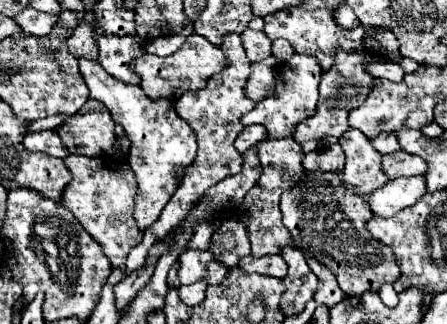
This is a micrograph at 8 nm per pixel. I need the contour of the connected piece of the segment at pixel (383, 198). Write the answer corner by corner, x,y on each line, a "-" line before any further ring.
424,176
394,178
394,180
388,180
382,188
370,192
366,200
370,200
370,208
376,216
390,218
402,208
416,204
424,192
426,192

